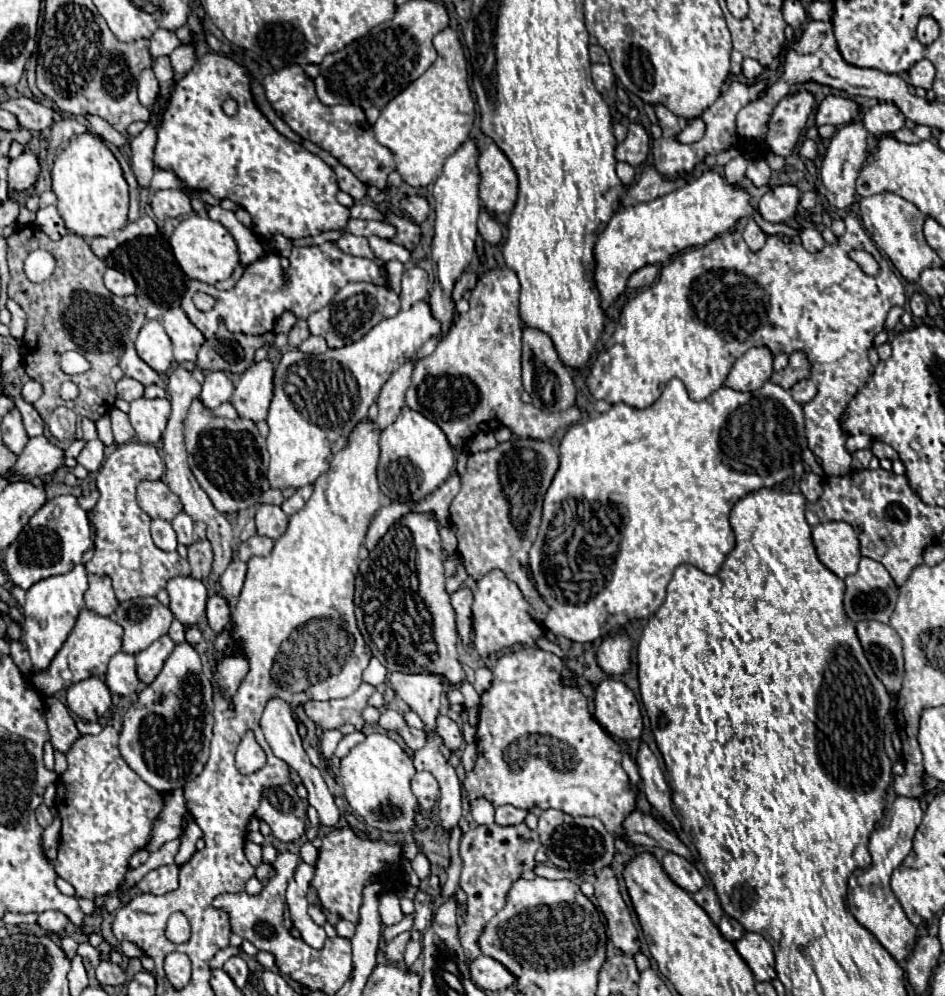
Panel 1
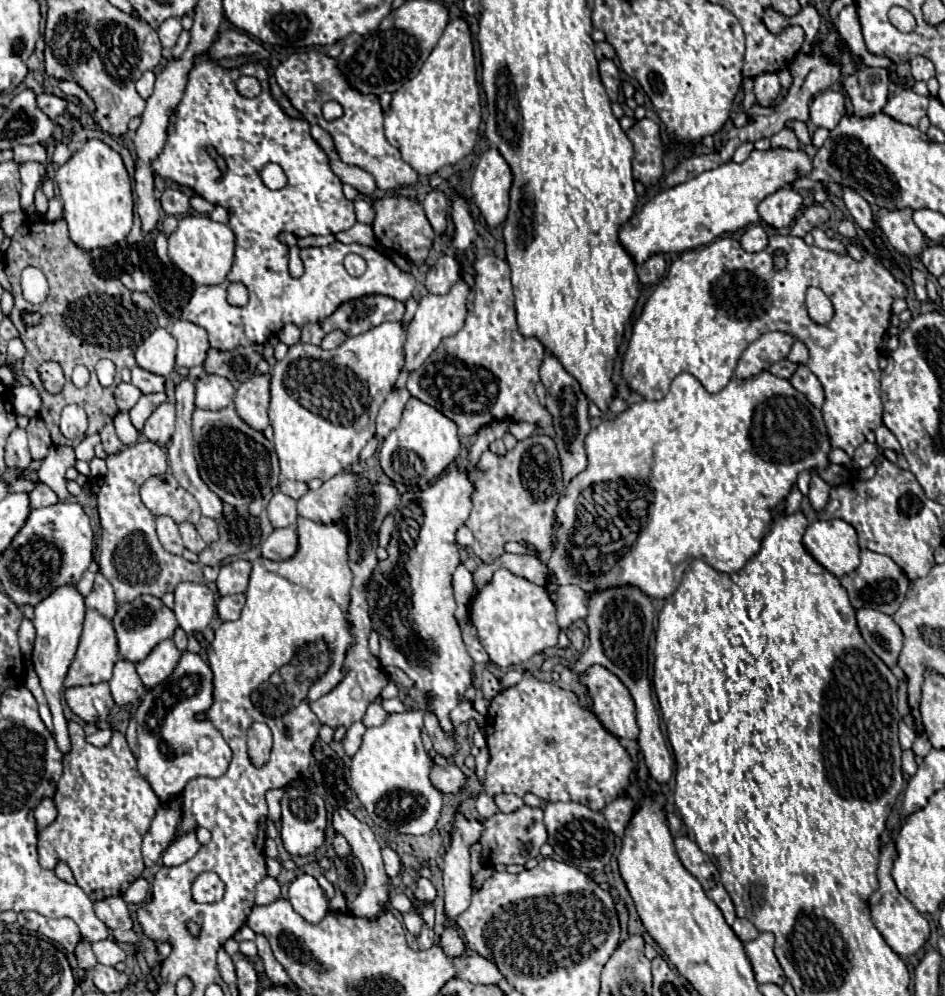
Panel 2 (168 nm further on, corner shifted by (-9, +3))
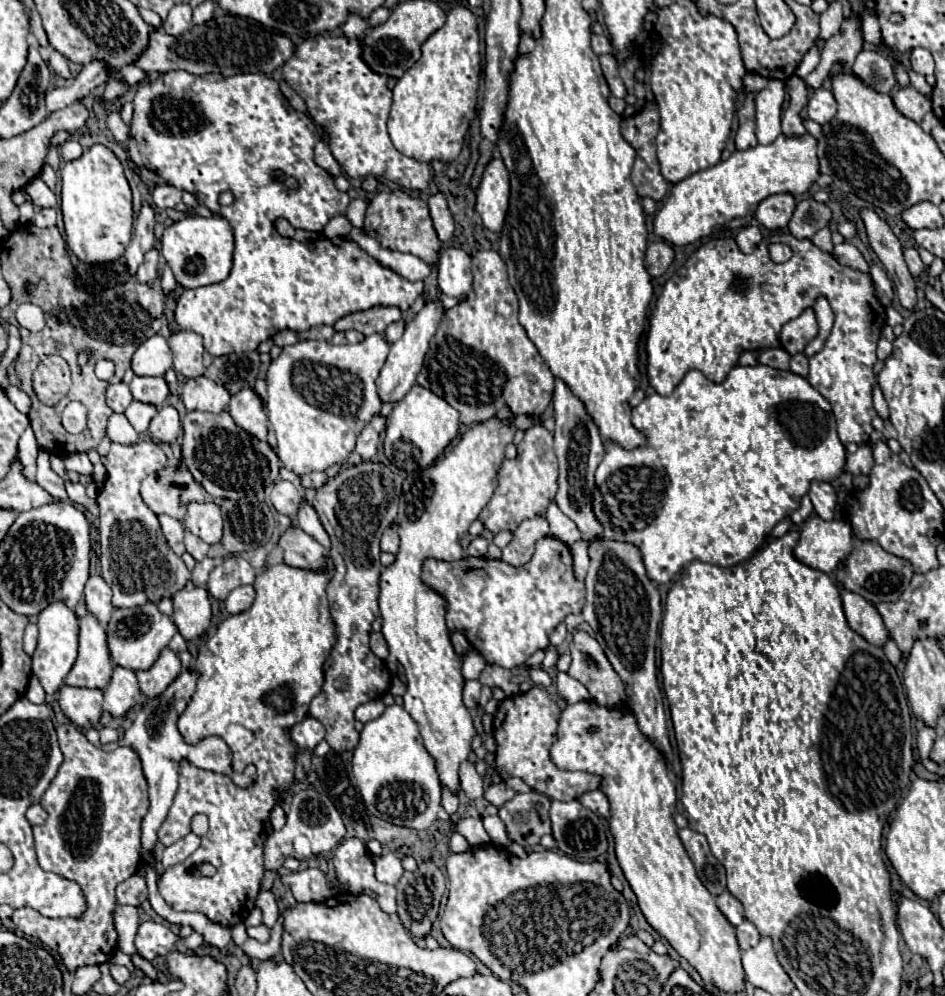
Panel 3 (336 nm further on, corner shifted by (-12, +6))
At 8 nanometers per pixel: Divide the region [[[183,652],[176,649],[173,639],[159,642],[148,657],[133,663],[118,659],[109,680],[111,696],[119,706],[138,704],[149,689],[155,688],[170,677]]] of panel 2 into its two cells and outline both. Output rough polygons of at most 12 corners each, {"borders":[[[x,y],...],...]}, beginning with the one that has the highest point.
{"borders":[[[173,639],[159,642],[135,663],[146,689],[170,677],[183,652]],[[118,659],[109,680],[119,706],[138,704],[148,692],[136,665]]]}

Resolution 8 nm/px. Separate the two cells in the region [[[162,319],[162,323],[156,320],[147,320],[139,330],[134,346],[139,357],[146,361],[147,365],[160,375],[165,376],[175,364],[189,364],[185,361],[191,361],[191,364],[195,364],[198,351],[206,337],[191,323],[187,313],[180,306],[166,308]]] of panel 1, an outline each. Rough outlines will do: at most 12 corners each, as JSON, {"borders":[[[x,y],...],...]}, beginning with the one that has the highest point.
{"borders":[[[180,306],[166,308],[162,325],[175,364],[195,364],[206,337]],[[147,320],[134,346],[160,375],[175,362],[162,323]]]}

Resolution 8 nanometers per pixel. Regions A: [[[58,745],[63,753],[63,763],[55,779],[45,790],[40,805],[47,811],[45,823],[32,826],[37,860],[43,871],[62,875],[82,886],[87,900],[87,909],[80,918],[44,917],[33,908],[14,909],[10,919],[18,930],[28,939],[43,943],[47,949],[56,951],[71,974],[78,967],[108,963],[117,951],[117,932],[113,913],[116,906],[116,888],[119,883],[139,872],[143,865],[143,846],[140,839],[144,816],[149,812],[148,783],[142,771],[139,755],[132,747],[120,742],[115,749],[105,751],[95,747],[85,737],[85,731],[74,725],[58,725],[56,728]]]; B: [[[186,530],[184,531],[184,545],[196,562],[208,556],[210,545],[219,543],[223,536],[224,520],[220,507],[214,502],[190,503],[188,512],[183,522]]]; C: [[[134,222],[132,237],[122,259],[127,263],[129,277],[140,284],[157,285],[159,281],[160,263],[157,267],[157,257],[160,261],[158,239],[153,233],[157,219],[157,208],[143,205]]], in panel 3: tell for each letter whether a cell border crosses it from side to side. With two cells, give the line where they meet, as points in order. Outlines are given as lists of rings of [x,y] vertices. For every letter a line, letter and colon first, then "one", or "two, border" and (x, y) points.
A: one
B: two, border (186, 530), (196, 534), (209, 546)
C: two, border (156, 248), (151, 248), (143, 256), (142, 263), (132, 277)

